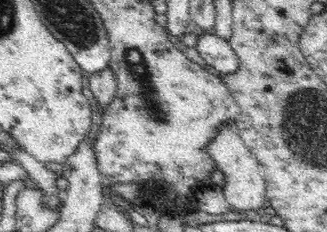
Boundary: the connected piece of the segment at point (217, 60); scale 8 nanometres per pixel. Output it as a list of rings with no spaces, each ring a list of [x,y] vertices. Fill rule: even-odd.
[[[215,32],[201,36],[199,46],[195,48],[197,49],[194,51],[196,59],[205,60],[204,64],[217,68],[224,76],[237,74],[241,68],[241,61],[231,45],[216,36]]]

